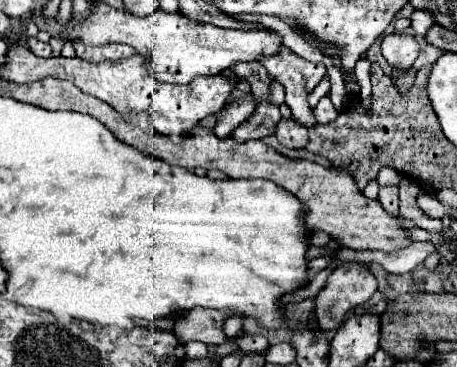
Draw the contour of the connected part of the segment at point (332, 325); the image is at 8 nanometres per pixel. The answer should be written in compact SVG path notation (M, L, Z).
M344 262L342 266L338 266L326 280L324 288L316 294L316 316L318 316L318 324L324 332L332 332L338 330L338 326L344 322L344 316L348 310L356 308L358 304L364 304L366 300L370 300L370 296L376 292L378 282L376 278L360 264L356 262Z

